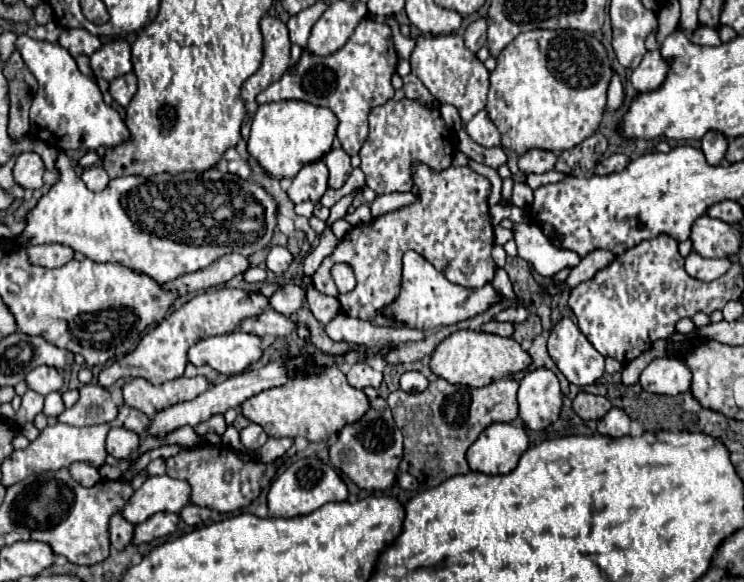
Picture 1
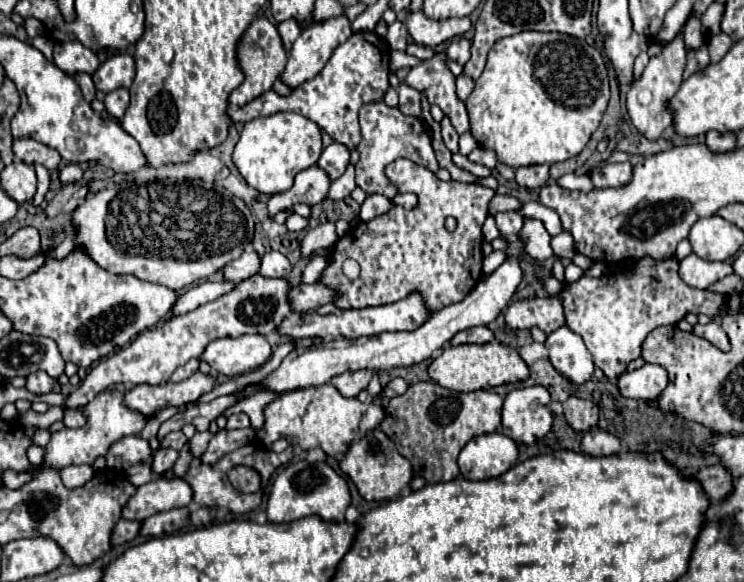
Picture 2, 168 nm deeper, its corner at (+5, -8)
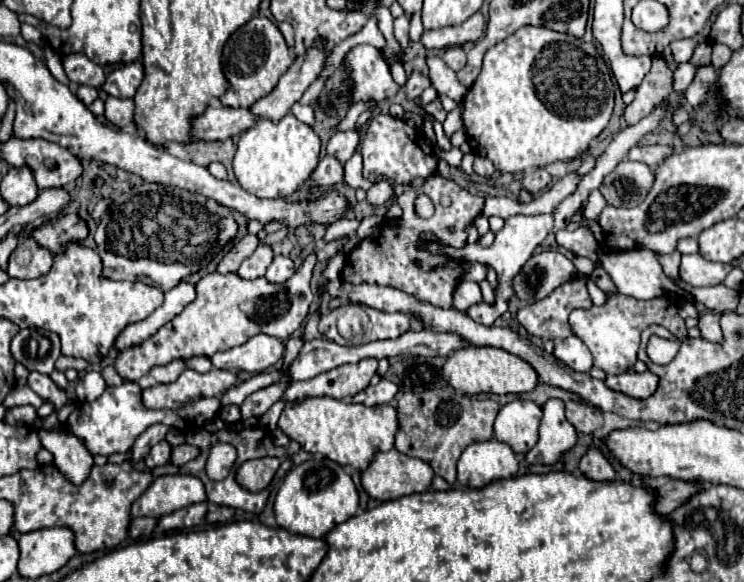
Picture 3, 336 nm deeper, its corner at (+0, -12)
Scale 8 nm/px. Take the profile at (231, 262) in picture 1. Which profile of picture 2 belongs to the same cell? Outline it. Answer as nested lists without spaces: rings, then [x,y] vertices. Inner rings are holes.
[[[247,250],[247,252],[243,252],[241,258],[233,260],[231,264],[227,264],[227,266],[223,268],[223,276],[225,276],[225,280],[229,280],[229,282],[241,282],[241,280],[247,280],[247,278],[251,278],[253,274],[257,274],[257,272],[259,272],[259,264],[261,264],[261,262],[259,262],[257,252]]]

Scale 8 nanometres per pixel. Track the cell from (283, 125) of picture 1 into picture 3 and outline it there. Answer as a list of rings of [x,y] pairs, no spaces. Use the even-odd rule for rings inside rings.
[[[286,114],[278,124],[260,120],[248,128],[236,146],[234,174],[238,184],[256,198],[288,198],[314,172],[320,154],[320,138],[294,114]]]

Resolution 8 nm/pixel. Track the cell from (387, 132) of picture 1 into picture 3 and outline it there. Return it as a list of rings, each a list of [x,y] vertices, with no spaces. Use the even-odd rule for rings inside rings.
[[[376,114],[360,138],[360,154],[364,158],[362,162],[362,174],[370,180],[382,180],[392,178],[396,184],[404,184],[416,176],[432,176],[436,172],[436,156],[430,144],[424,142],[424,138],[412,136],[412,128],[400,118],[392,118],[390,114]]]

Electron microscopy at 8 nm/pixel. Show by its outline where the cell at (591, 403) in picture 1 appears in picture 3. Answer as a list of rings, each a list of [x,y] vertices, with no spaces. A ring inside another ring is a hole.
[[[576,400],[566,402],[566,418],[582,434],[592,434],[594,430],[602,428],[602,412],[594,410],[590,404],[584,402],[576,402]]]

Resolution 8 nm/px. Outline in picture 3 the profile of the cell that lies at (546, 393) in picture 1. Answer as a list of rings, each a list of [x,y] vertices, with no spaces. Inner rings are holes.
[[[514,400],[500,408],[494,422],[494,438],[506,442],[516,454],[526,454],[538,442],[540,406],[530,400]]]

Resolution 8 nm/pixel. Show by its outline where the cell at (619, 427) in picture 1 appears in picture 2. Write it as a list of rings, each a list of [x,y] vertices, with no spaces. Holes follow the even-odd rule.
[[[593,428],[583,436],[581,448],[583,448],[583,452],[593,454],[593,456],[609,456],[609,454],[621,452],[621,440],[613,432]]]

